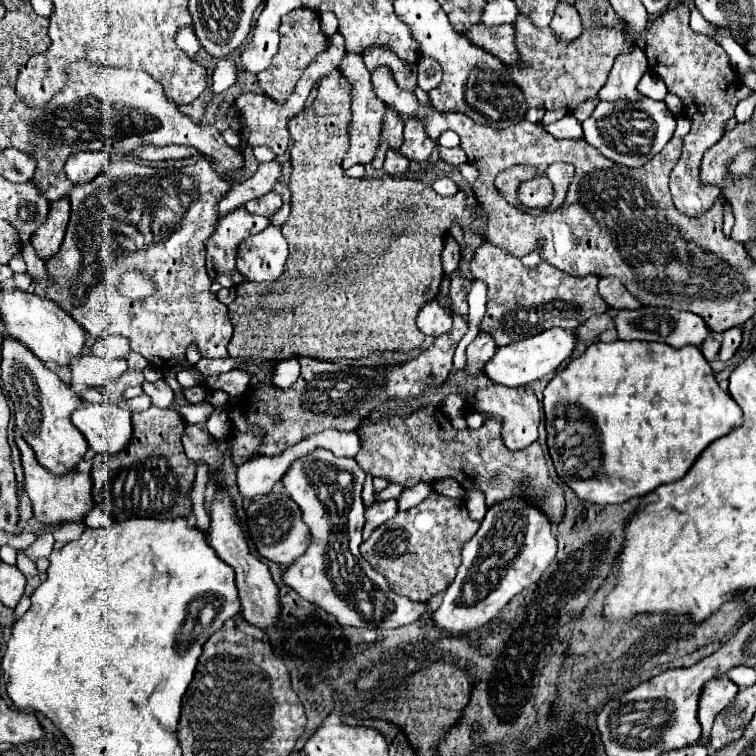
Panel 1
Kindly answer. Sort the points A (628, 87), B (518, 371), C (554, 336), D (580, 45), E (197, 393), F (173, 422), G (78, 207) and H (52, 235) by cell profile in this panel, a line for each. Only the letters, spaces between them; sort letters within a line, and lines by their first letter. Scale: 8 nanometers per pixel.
A
B C
D
E
F
G
H

